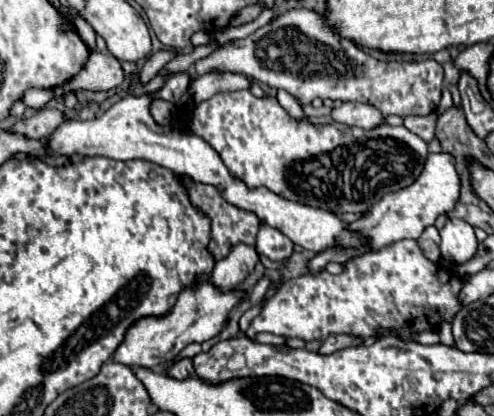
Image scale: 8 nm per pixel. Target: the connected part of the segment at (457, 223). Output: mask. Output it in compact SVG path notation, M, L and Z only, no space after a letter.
M448 218L448 222L440 230L440 238L442 238L440 242L442 258L462 264L476 256L478 240L476 240L474 228L468 222L460 218Z

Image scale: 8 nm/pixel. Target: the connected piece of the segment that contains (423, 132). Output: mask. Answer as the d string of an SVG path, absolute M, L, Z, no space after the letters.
M428 114L428 116L408 116L406 118L406 128L414 134L418 134L422 140L430 142L436 130L436 120L438 114Z

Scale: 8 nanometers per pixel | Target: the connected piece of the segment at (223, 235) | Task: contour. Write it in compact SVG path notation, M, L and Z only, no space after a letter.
M182 176L182 182L188 188L190 202L194 206L198 206L204 214L208 214L210 220L212 220L212 240L210 240L210 246L208 248L214 254L216 260L224 258L230 252L230 248L234 244L238 244L238 242L244 242L244 244L254 244L256 242L256 234L258 234L258 228L260 228L260 220L252 212L240 210L240 208L234 208L232 204L228 204L214 186L206 186L206 184L192 182L186 176Z

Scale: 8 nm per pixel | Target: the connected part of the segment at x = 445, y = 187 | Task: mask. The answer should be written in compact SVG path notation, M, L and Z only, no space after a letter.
M438 152L438 154L428 154L426 158L426 166L420 174L420 178L416 178L414 184L406 186L404 190L398 190L394 194L386 194L380 202L376 202L372 206L372 210L360 218L358 222L352 222L350 228L352 230L360 230L362 234L370 236L370 244L366 246L360 246L356 250L342 250L342 248L332 248L332 250L326 250L326 252L320 252L316 254L310 262L308 262L308 268L310 272L320 272L324 270L324 266L328 262L338 262L338 264L344 264L350 256L354 254L360 254L360 252L366 252L366 250L378 250L378 248L384 248L388 244L394 244L402 238L412 238L412 240L418 240L420 234L428 228L428 226L434 226L436 218L438 216L444 216L444 214L450 214L456 206L460 198L460 174L456 170L456 160L452 154L448 152Z

